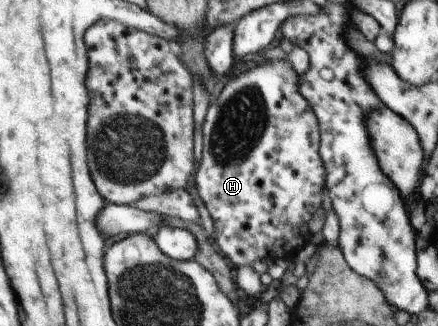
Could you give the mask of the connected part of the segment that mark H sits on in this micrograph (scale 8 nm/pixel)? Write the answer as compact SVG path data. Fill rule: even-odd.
M275 59L257 64L254 68L250 67L245 72L239 74L235 78L231 78L217 98L213 98L207 107L205 117L202 122L202 152L201 158L197 164L196 175L193 176L193 182L198 196L205 206L212 223L212 237L215 240L221 254L223 254L233 267L245 266L251 264L253 260L263 258L279 257L279 254L285 254L287 250L293 248L301 248L307 242L307 228L305 224L309 224L309 220L313 218L313 212L319 208L321 204L321 196L323 196L323 164L321 158L317 154L317 122L315 122L315 114L312 108L309 108L309 102L300 94L300 78L293 70L291 64L285 59Z

